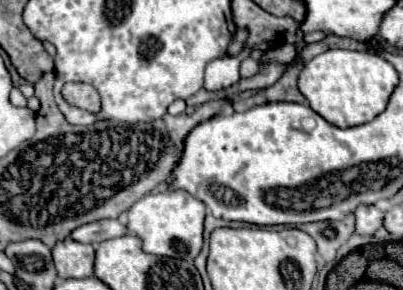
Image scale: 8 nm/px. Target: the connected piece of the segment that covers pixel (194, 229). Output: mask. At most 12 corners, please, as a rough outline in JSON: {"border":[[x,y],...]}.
{"border":[[157,191],[129,211],[143,251],[193,261],[205,205]]}

